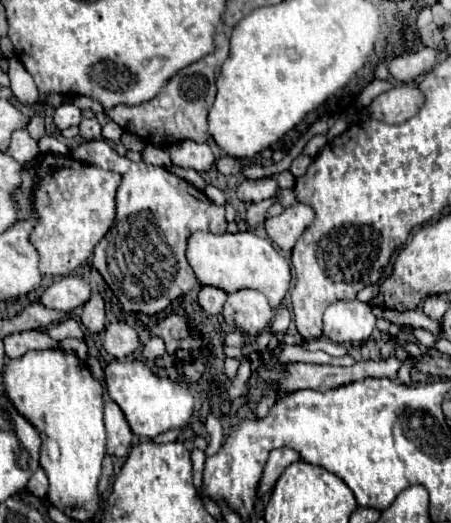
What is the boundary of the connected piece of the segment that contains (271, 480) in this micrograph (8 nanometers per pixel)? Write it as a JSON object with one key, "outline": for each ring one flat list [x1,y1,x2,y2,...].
{"outline":[[275,449,271,451,269,459,267,459,267,465,265,465,265,471,263,471,263,479,261,479,261,485,259,485,259,495,267,493,273,489,275,481,281,477,281,473,285,471,285,467,289,467,291,463,299,461,299,453,295,449]]}

